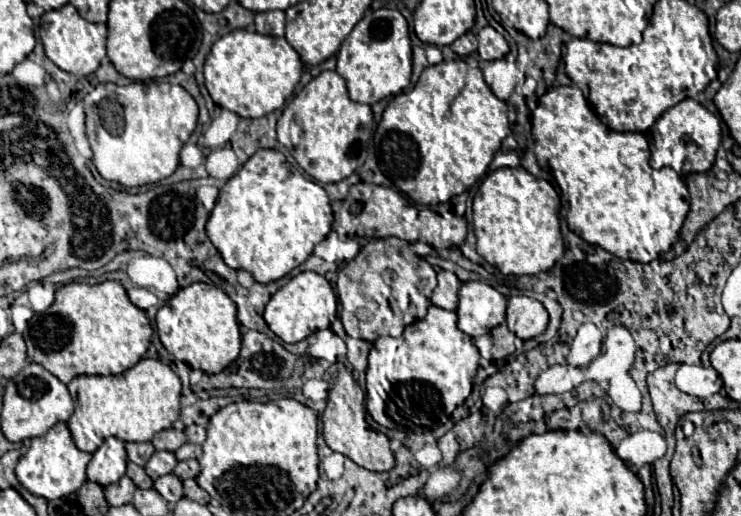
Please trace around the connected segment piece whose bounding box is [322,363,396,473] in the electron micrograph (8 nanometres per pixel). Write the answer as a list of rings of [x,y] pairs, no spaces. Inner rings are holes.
[[[336,363],[332,365],[326,373],[324,379],[330,383],[330,393],[328,393],[328,405],[326,411],[322,413],[322,435],[324,441],[328,443],[328,447],[332,451],[338,451],[346,457],[350,457],[356,465],[368,469],[368,471],[390,471],[396,465],[394,453],[390,449],[390,441],[384,433],[378,431],[370,431],[368,423],[366,423],[366,411],[364,411],[364,393],[360,389],[360,385],[354,381],[352,373],[342,365]],[[336,375],[336,379],[332,379]]]

